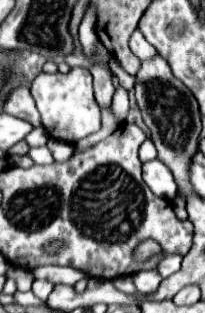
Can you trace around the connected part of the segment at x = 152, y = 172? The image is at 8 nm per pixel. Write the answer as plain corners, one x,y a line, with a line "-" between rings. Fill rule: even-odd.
158,159
142,165
142,179
150,187
150,191
156,193
158,197
168,199
168,201
172,201
176,197
174,177
172,177
170,169
164,163
160,163

